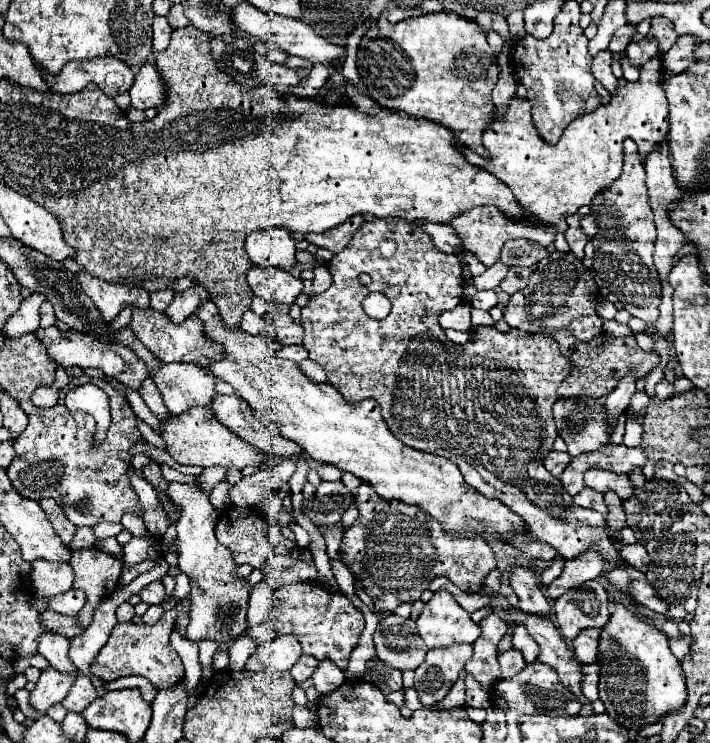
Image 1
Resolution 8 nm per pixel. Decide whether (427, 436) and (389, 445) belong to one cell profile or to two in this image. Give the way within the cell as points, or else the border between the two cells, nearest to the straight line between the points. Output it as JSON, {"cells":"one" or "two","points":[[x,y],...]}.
{"cells":"two","points":[[381,407],[382,417],[386,420],[389,430],[405,446],[442,456],[456,464]]}

